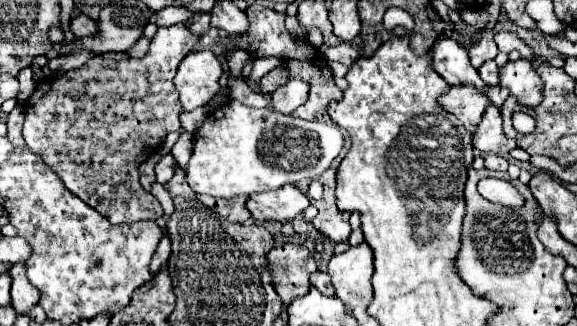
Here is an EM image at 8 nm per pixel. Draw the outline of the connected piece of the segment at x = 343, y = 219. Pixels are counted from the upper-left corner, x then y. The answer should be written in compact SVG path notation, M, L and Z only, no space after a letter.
M329 170L321 176L321 182L325 186L321 200L311 200L311 204L319 210L319 214L313 218L313 226L331 242L345 242L351 234L349 216L339 214L335 206L335 170Z

